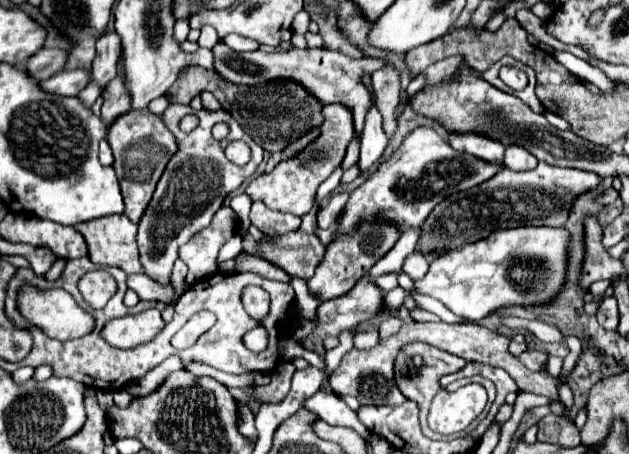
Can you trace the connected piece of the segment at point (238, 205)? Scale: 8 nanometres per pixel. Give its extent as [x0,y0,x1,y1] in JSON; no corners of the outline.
[230,193,252,236]

